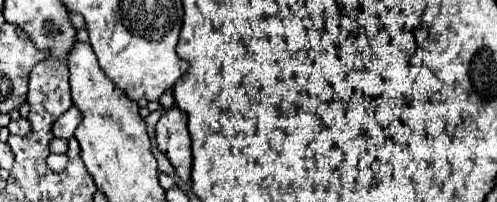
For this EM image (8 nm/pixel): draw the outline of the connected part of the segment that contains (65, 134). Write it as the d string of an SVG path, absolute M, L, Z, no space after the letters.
M72 106L66 114L62 114L62 116L54 122L54 126L52 126L52 134L54 134L54 138L70 140L70 138L74 136L76 126L80 124L80 120L82 120L82 114L76 112L74 106Z

